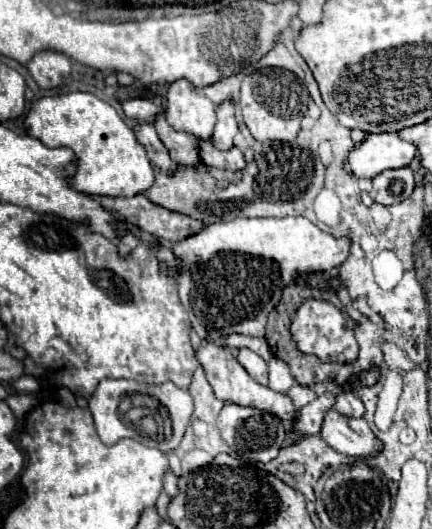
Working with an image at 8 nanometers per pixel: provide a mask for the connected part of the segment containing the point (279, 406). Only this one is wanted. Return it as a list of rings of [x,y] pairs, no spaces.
[[[202,340],[200,342],[200,348],[196,350],[196,360],[200,362],[200,366],[204,368],[206,372],[206,378],[216,394],[218,400],[222,402],[234,402],[234,404],[240,404],[240,406],[252,406],[252,408],[260,408],[260,410],[266,410],[266,412],[272,412],[274,416],[280,416],[280,420],[284,422],[290,422],[294,416],[296,416],[296,410],[290,402],[290,398],[286,394],[280,394],[280,392],[274,392],[266,386],[260,386],[258,382],[254,382],[250,378],[250,374],[244,370],[244,366],[236,360],[236,356],[230,352],[230,348],[226,346],[218,346],[216,342],[212,340]]]

